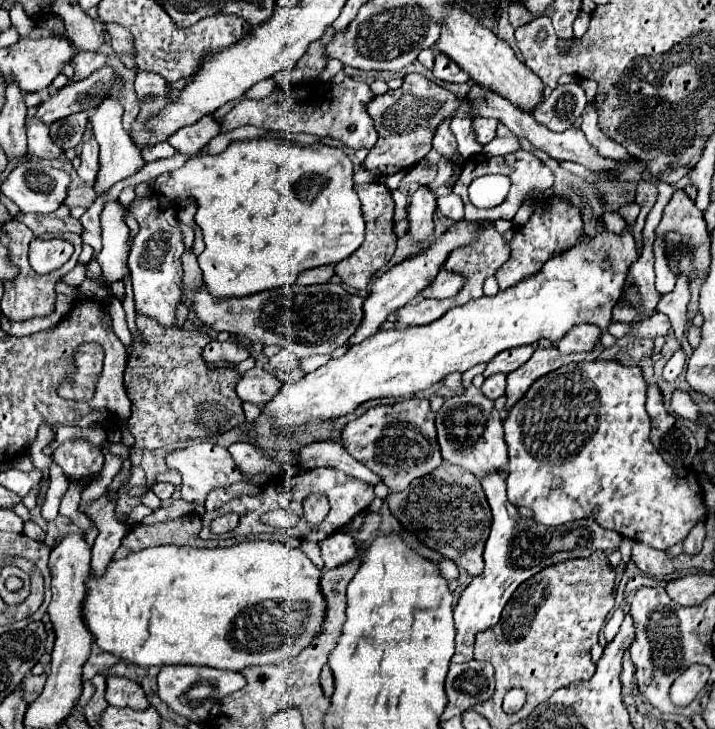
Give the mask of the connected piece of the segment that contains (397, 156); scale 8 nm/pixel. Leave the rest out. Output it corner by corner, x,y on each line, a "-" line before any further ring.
408,74
404,78
402,88
388,90
386,94
376,96
370,102
368,112
374,118
374,126
380,138
376,146
370,150
362,166
378,176
396,174
404,168
416,166
432,150
432,138
440,122
444,118
452,118
460,104
462,104
462,98
426,80
422,74

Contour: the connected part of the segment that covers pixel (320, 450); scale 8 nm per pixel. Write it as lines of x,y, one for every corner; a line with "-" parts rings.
320,442
320,444
310,444
306,448
300,450
304,464
302,466
324,466
328,464
328,468
338,468
358,480
364,480
366,484
376,486
380,482
380,478
366,468
364,464
360,464
358,460
354,460
344,448
342,444
334,444
334,442

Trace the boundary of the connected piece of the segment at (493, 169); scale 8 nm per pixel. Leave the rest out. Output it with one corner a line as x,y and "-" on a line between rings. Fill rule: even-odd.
516,152
516,154
506,154
506,156
494,156
494,158
490,158
488,162
480,162
480,156
474,156
474,158
468,158
468,160
466,160
466,166
464,166
462,172
460,172
460,180
456,182
456,186
452,188
452,192
462,198
462,202
464,202
464,212
466,212
464,218
466,218
468,222
470,222
470,220
498,220
498,218
512,220
514,214
516,214
516,210
520,208
520,204
528,198
528,194
550,188
550,186
552,186
552,180
554,180
552,170
550,170
540,158
536,158
532,152
-
484,174
504,174
504,176
510,178
510,184
512,184
506,202
500,204
500,206
496,206
496,208
490,208
490,210
480,210
480,208
476,208
476,206
470,202
470,198
468,198
468,186
470,186
470,182
472,182
474,178
478,178
478,176
484,176

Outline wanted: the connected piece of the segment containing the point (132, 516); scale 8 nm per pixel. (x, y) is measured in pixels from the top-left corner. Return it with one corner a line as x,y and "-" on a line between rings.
140,504
139,506
135,507
129,514
129,520
126,521
126,526
128,528
136,526
136,524
133,523
140,523
144,517
150,515
152,512
153,511
150,508

